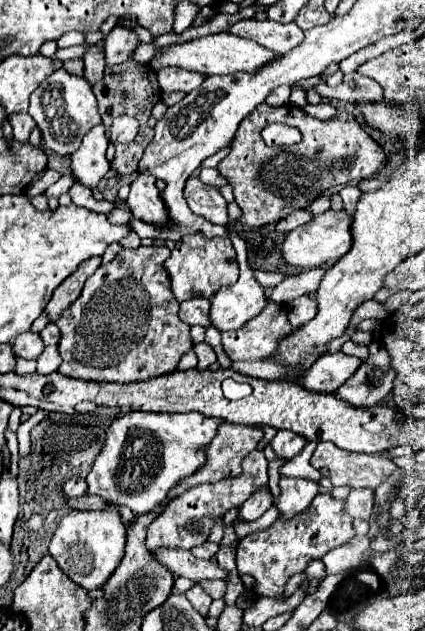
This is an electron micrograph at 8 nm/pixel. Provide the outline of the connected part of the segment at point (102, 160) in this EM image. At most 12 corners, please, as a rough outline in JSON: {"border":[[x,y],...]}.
{"border":[[94,126],[70,156],[76,182],[96,186],[110,170],[104,126]]}

